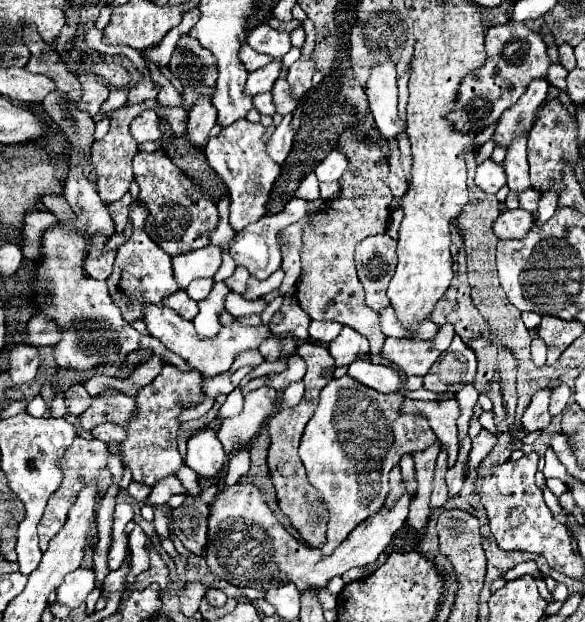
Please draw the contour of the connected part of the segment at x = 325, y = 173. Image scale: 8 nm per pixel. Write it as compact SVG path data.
M333 148L327 158L315 168L315 174L321 182L333 182L333 180L341 180L343 172L349 168L349 160L347 156L339 150L339 148Z

